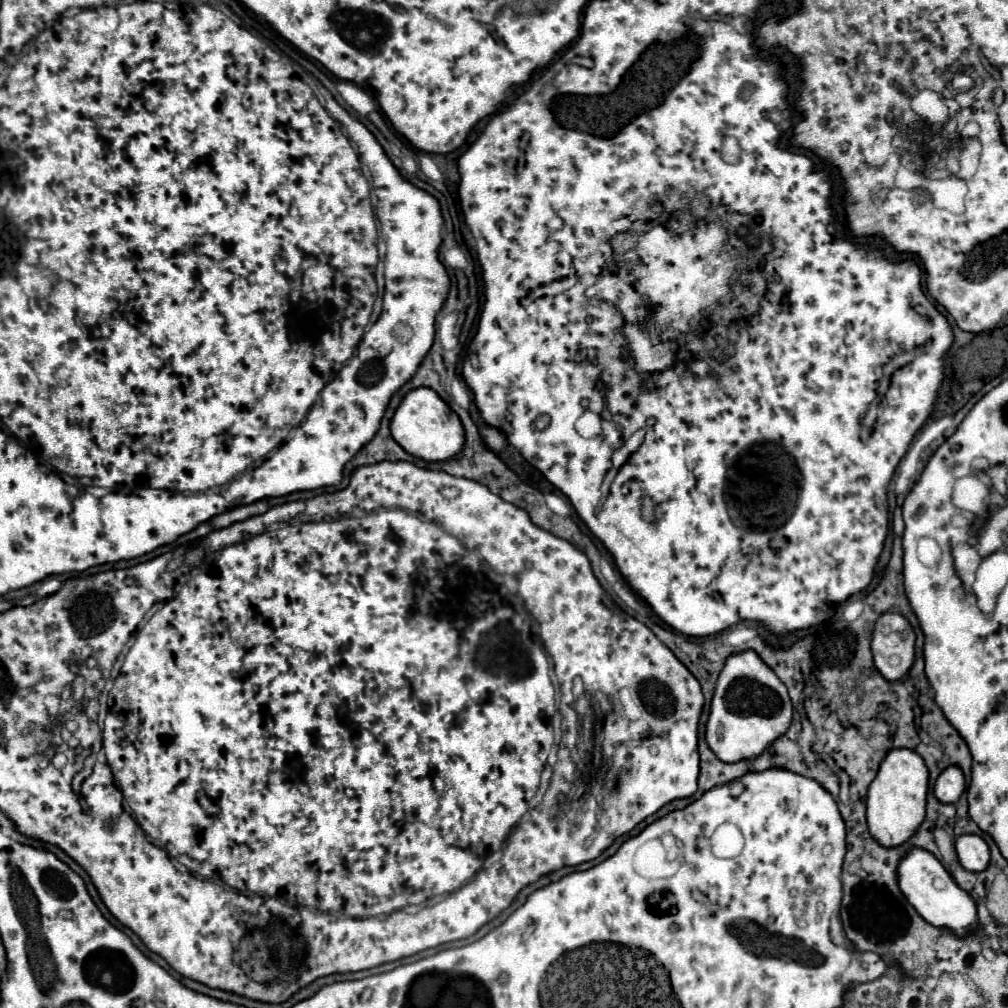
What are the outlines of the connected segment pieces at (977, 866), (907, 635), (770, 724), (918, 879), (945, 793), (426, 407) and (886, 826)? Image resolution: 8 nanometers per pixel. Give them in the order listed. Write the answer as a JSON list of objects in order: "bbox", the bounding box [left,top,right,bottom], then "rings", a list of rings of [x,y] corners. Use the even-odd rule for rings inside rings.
[{"bbox":[955,834,989,872],"rings":[[[963,834],[955,838],[955,850],[961,866],[969,872],[981,872],[989,864],[989,846],[977,834]]]},{"bbox":[871,612,915,680],"rings":[[[885,612],[877,618],[871,652],[877,670],[887,680],[899,680],[909,672],[915,658],[915,632],[899,612]]]},{"bbox":[705,650,791,762],"rings":[[[755,650],[731,654],[717,678],[705,740],[719,760],[737,762],[759,756],[791,724],[791,700],[785,684]]]},{"bbox":[897,848,977,936],"rings":[[[911,848],[897,864],[897,882],[907,902],[929,924],[951,928],[957,936],[963,936],[977,926],[977,910],[973,898],[953,882],[953,878],[945,872],[941,862],[931,852],[923,848]]]},{"bbox":[935,766,965,804],"rings":[[[957,766],[945,768],[935,782],[935,798],[945,804],[955,804],[965,790],[963,772]]]},{"bbox":[391,388,465,462],"rings":[[[431,388],[411,390],[403,398],[401,406],[397,408],[397,412],[391,420],[391,436],[405,452],[409,452],[411,456],[421,458],[425,462],[445,462],[445,460],[463,456],[465,428],[463,428],[459,416]]]},{"bbox":[867,748,929,846],"rings":[[[907,748],[889,750],[867,792],[867,824],[871,836],[883,846],[899,846],[913,836],[925,818],[927,788],[929,772],[923,758]]]}]

